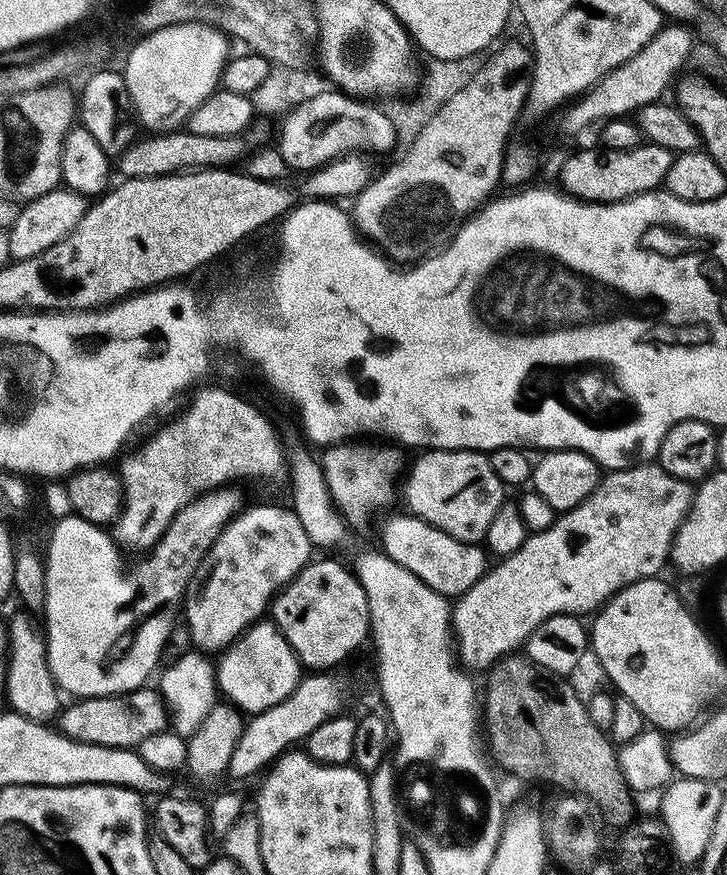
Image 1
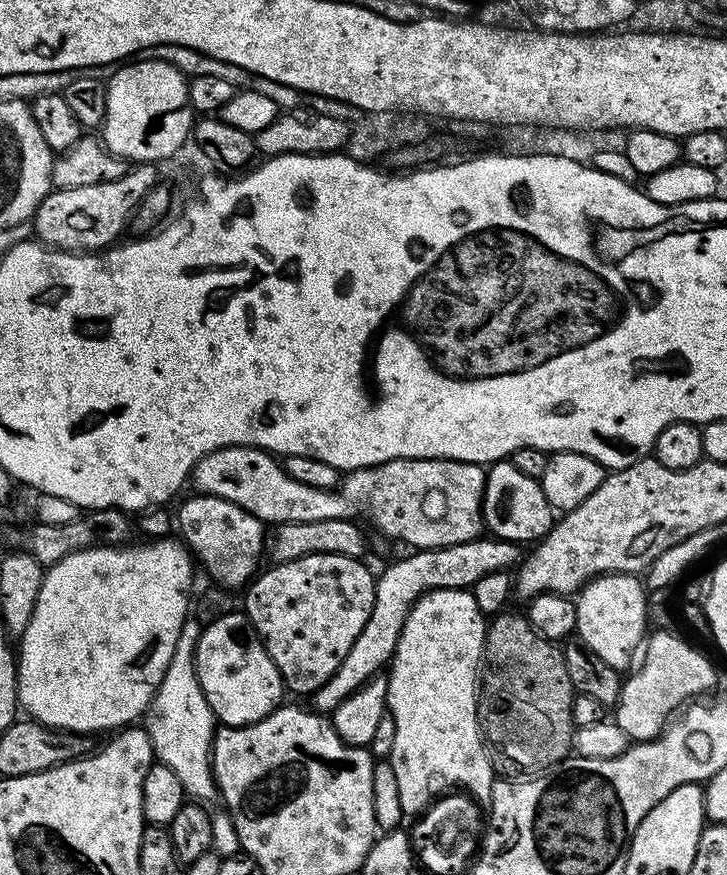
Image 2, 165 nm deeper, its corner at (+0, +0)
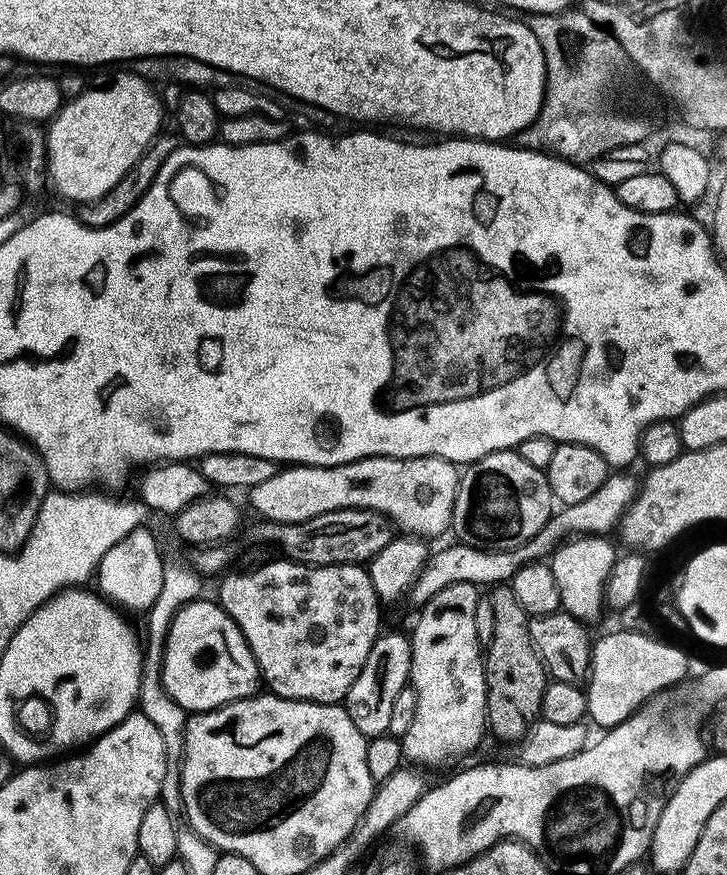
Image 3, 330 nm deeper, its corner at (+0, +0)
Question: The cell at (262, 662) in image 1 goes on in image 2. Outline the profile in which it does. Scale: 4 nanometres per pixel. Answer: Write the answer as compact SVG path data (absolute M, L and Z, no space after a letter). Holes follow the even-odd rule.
M240 610L230 611L216 621L203 625L196 643L196 673L202 694L206 694L206 702L210 702L210 710L221 725L229 728L241 728L266 718L275 708L281 707L283 700L280 699L286 696L284 679L278 674L278 666L274 666L260 637L253 633L247 615Z

